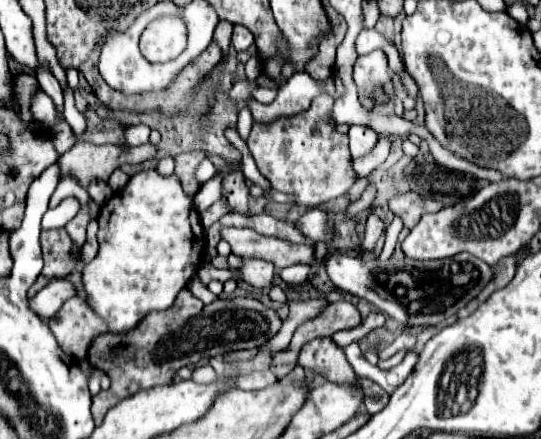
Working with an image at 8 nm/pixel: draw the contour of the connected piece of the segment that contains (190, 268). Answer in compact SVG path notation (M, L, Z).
M154 169L140 171L122 191L116 191L108 203L102 205L98 215L98 255L84 267L82 283L86 291L86 301L90 309L104 319L110 333L128 333L138 327L140 319L154 309L172 307L178 291L196 275L200 257L204 251L204 229L200 223L200 215L190 203L190 197L184 195L182 185L176 175L162 177Z

